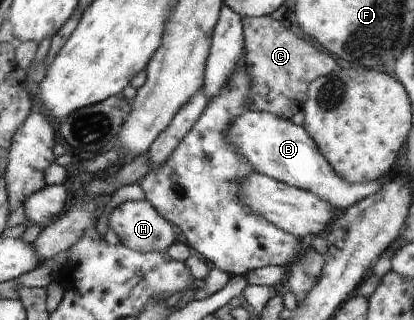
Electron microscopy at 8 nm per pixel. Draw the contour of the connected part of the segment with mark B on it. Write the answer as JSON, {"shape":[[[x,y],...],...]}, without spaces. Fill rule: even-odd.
{"shape":[[[254,109],[242,113],[232,123],[229,137],[238,147],[238,152],[252,163],[257,173],[314,193],[337,211],[342,211],[368,195],[379,192],[382,187],[378,180],[360,184],[346,182],[334,172],[303,125],[297,125],[293,120],[274,113],[258,112]]]}

